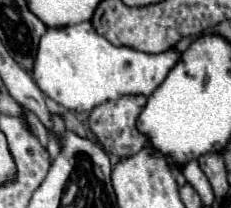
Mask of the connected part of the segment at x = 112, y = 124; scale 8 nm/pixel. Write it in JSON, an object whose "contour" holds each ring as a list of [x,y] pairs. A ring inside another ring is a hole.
{"contour":[[[124,95],[92,109],[90,129],[108,153],[116,153],[124,159],[138,153],[148,143],[148,137],[136,129],[136,119],[144,105],[146,97]]]}

